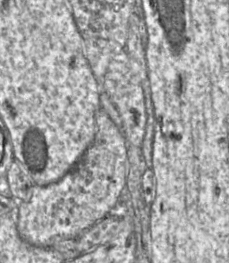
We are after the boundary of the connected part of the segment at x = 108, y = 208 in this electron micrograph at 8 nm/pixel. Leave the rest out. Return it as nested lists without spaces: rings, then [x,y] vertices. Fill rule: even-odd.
[[[100,108],[96,113],[94,139],[73,168],[55,183],[45,186],[35,185],[31,198],[19,202],[16,209],[16,223],[20,237],[34,246],[51,247],[56,240],[78,238],[84,231],[114,212],[120,202],[121,194],[127,191],[127,149],[128,145],[123,133],[106,111]]]

